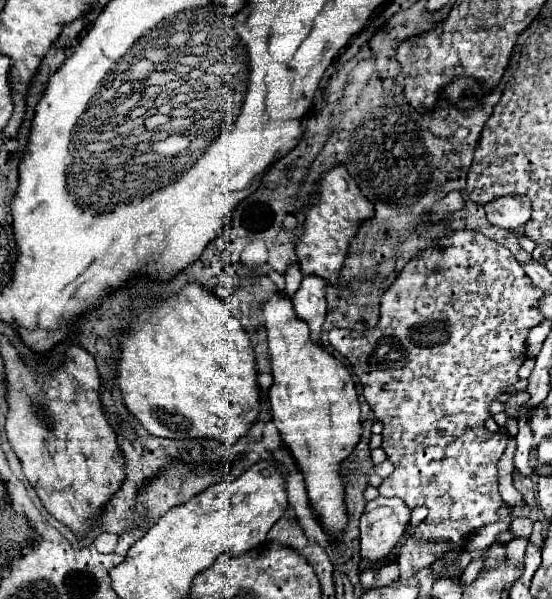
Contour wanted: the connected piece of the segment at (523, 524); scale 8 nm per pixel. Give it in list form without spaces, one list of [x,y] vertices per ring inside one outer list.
[[[515,518],[510,529],[516,538],[529,538],[533,530],[533,522],[529,518]]]

